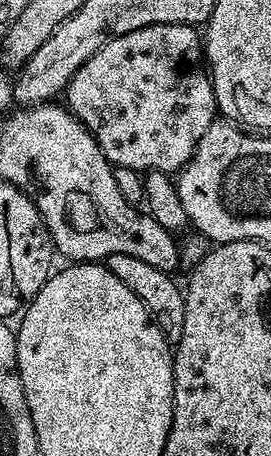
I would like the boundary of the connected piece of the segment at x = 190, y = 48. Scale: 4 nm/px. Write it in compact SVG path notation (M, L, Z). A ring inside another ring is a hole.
M158 24L110 40L74 72L66 91L66 105L94 135L105 160L113 167L121 171L161 170L166 175L175 175L192 159L198 140L206 136L206 128L218 118L212 79L204 61L201 31L195 26Z

